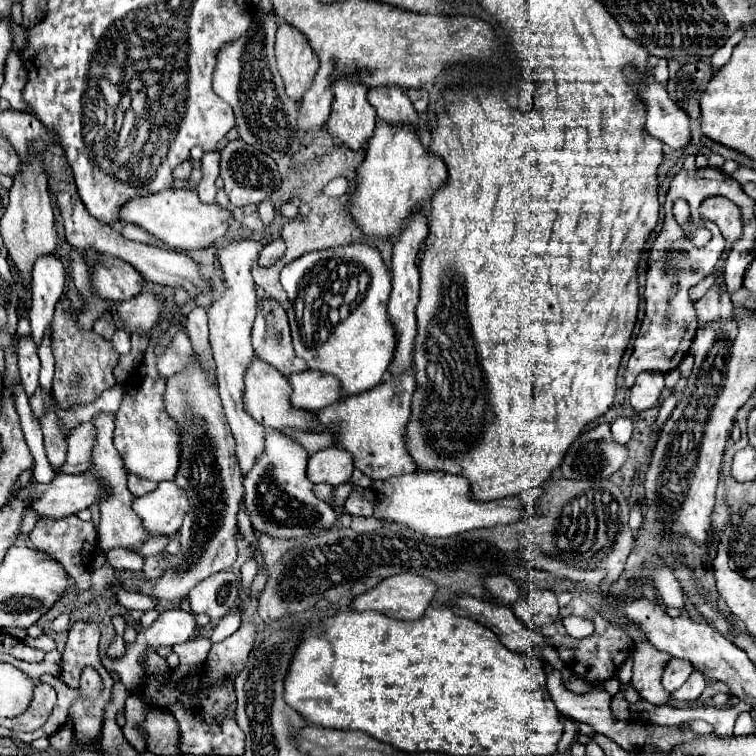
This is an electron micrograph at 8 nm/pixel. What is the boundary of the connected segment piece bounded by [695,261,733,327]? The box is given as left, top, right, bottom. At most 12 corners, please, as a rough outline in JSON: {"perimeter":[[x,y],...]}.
{"perimeter":[[725,263],[715,265],[715,283],[695,303],[699,327],[733,317],[725,291]]}

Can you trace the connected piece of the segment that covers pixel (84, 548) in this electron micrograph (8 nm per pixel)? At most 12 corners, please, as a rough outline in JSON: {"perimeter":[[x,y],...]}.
{"perimeter":[[75,515],[39,517],[29,539],[91,587],[97,531]]}

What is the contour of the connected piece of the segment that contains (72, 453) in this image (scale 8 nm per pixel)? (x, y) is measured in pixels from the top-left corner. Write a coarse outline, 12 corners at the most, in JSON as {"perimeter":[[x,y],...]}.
{"perimeter":[[93,421],[69,433],[67,463],[61,471],[77,475],[91,469]]}

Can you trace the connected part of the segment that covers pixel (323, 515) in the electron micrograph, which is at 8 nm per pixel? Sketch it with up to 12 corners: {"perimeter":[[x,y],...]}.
{"perimeter":[[279,431],[243,479],[257,533],[335,525],[315,497],[307,449]]}

